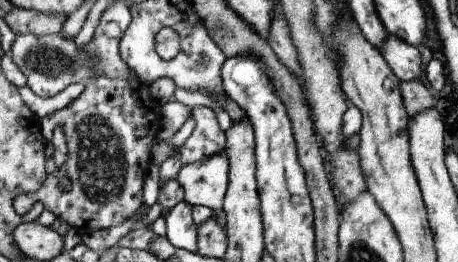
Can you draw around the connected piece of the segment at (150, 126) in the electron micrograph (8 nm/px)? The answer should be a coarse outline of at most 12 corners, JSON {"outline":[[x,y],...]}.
{"outline":[[98,76],[64,111],[69,160],[37,192],[85,233],[144,207],[162,105]]}

